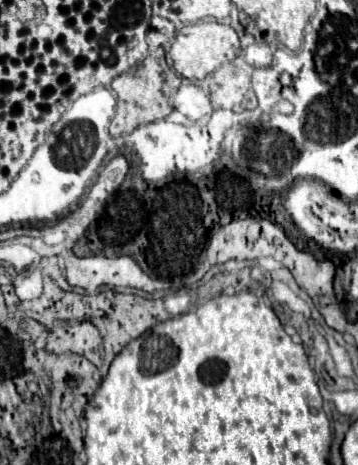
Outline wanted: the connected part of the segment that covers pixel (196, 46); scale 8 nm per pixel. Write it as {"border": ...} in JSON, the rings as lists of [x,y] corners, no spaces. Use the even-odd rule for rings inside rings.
{"border":[[[199,22],[185,26],[177,32],[169,56],[173,60],[173,68],[187,80],[203,80],[207,74],[211,74],[217,66],[221,66],[225,60],[235,58],[235,48],[239,50],[239,38],[231,26],[217,24],[217,22]]]}

